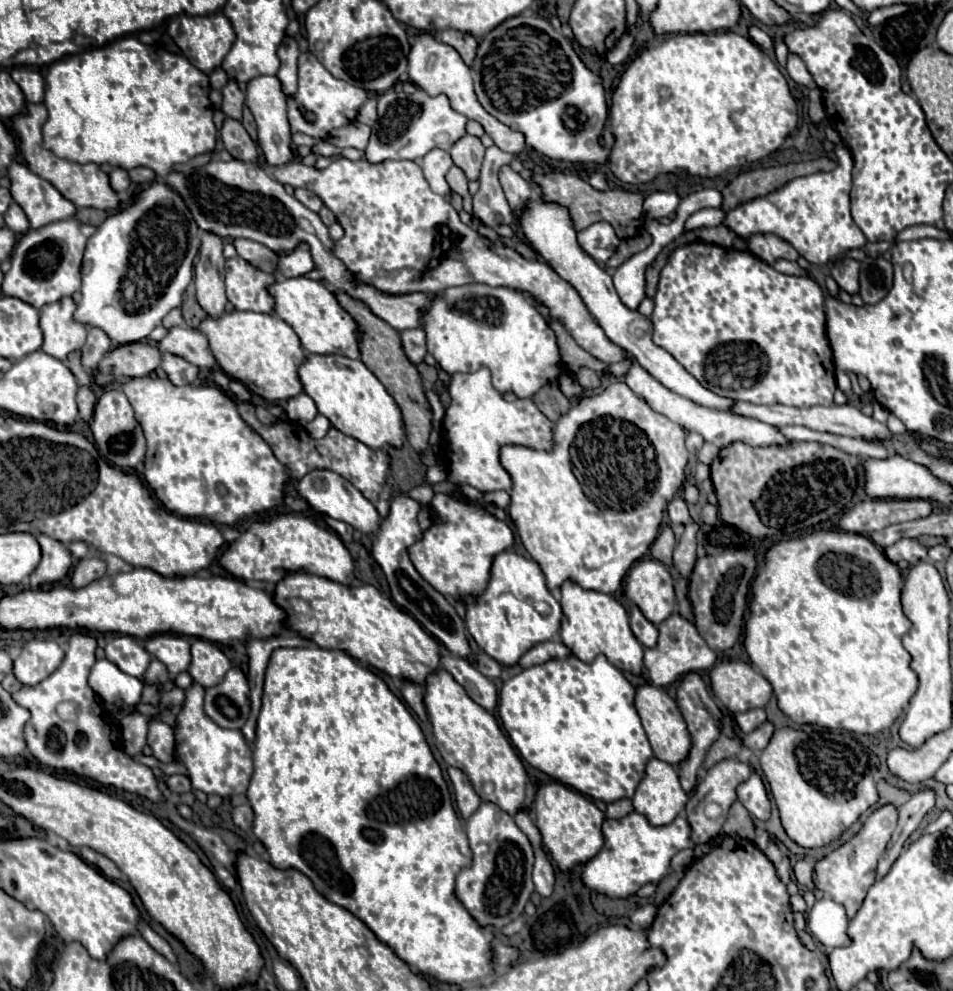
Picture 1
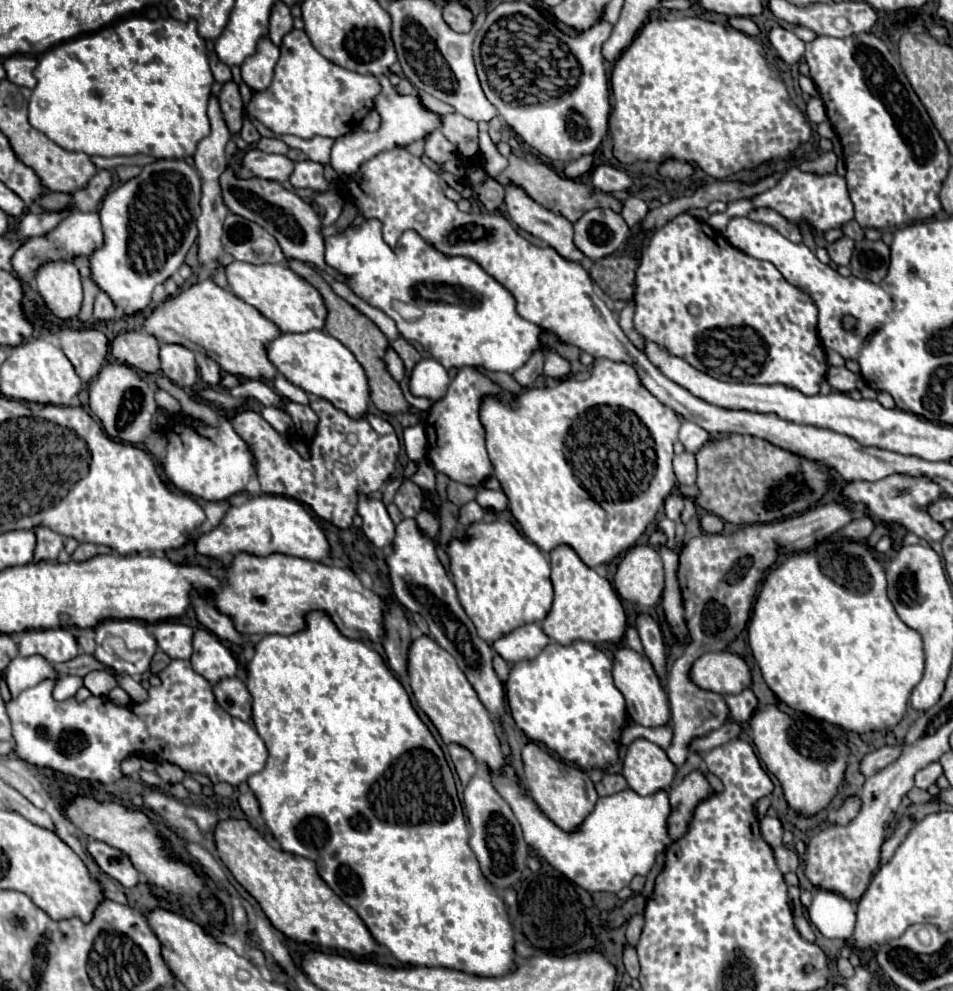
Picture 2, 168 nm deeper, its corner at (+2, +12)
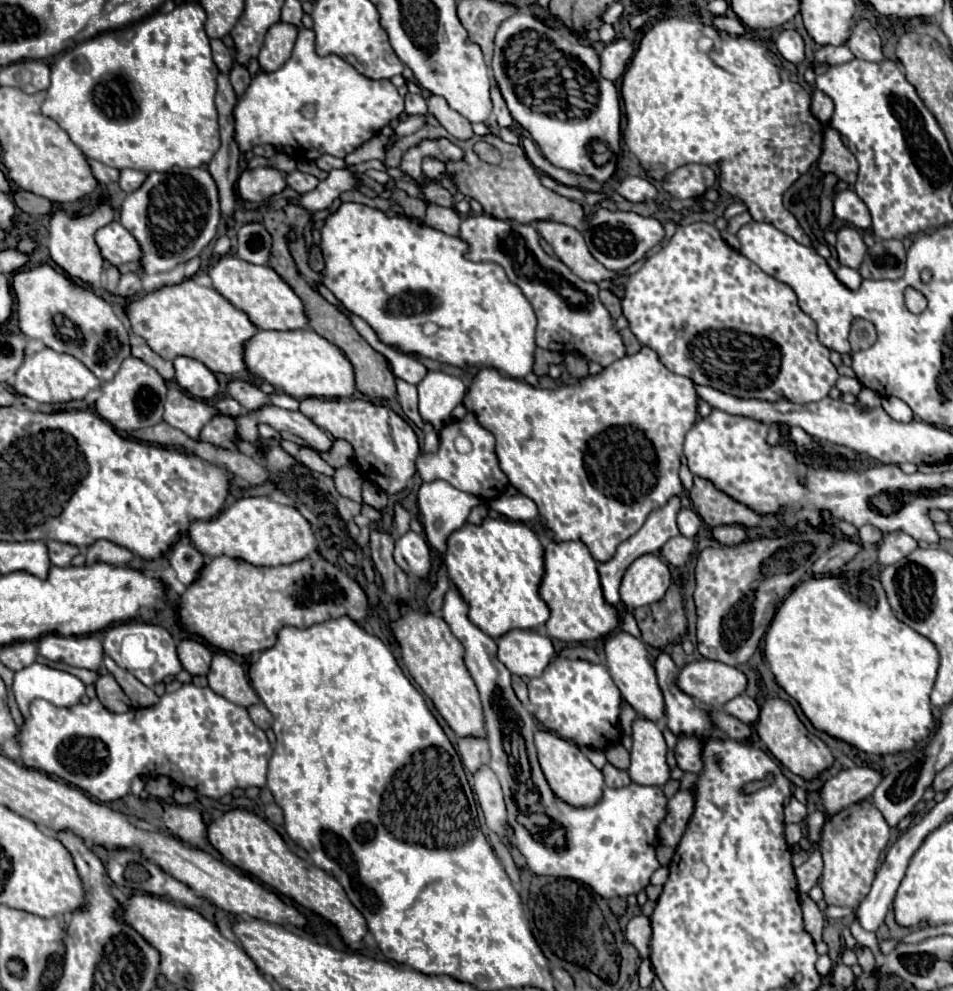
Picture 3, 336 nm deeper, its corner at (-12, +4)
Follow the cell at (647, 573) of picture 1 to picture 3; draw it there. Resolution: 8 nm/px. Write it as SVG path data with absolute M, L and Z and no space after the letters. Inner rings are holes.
M647 553L637 557L621 579L621 601L627 609L651 605L661 601L667 587L671 585L671 573L667 563L659 555Z

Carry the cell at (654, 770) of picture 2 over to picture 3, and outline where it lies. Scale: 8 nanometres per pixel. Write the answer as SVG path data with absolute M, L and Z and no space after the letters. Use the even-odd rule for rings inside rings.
M637 717L631 725L633 729L633 745L631 745L631 765L629 765L629 777L639 785L665 785L669 781L669 767L667 767L667 745L661 733L661 727L655 721L649 721L645 717Z

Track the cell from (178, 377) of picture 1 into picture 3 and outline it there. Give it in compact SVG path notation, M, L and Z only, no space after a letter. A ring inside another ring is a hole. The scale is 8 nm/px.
M177 357L173 363L177 371L175 379L189 395L209 401L219 391L217 377L201 361L191 357Z

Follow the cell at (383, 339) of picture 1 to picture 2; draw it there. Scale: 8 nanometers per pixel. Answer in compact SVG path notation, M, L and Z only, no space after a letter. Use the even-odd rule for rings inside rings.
M289 261L289 267L291 267L297 275L301 275L305 281L309 281L313 287L317 287L319 293L323 295L325 307L327 307L327 311L329 311L325 329L329 331L329 335L333 335L335 339L339 339L339 341L357 357L357 361L363 365L363 369L365 369L365 373L367 373L367 379L369 379L373 405L375 405L379 411L387 413L387 415L411 413L411 405L405 401L399 383L397 383L397 381L391 377L391 373L387 371L385 353L387 353L387 349L389 349L389 339L383 335L383 331L381 331L371 319L367 319L361 311L357 311L351 303L347 303L345 299L341 299L339 295L335 295L335 291L331 289L331 285L329 285L313 267L309 267L309 265L301 263L301 261Z

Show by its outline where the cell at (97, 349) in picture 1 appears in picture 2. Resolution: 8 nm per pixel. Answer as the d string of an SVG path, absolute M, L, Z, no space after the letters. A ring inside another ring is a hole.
M101 291L95 299L95 309L93 309L93 321L113 321L115 319L115 305L111 299Z

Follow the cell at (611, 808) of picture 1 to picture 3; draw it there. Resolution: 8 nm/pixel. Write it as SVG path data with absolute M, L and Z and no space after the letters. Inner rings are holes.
M607 763L603 769L603 775L605 775L605 785L607 787L627 787L631 783L631 777L627 771L623 769L617 769L615 765Z

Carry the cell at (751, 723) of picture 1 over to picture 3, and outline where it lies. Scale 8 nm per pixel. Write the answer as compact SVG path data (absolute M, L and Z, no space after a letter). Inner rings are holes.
M741 693L739 697L727 701L723 705L723 711L743 723L755 723L759 717L759 705L747 693Z

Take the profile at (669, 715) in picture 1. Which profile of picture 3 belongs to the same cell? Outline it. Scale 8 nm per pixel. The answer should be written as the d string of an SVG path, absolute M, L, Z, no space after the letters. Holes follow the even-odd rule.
M615 631L611 635L607 635L605 643L603 643L603 651L605 651L605 665L607 671L611 675L611 679L615 681L615 685L619 687L621 695L625 697L625 701L641 715L647 717L651 721L659 721L665 717L665 709L663 709L663 695L661 689L657 685L657 677L655 677L655 661L647 651L647 645L637 639L631 637L627 631Z

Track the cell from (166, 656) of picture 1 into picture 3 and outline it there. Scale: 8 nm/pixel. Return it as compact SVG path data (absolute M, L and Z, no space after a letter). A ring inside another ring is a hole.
M185 639L179 643L179 659L185 671L191 675L207 675L211 667L213 653L207 645L203 645L197 639Z

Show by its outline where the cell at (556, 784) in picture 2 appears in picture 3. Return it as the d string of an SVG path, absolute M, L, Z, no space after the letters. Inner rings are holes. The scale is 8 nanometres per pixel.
M539 729L535 733L535 747L537 747L541 769L557 797L567 801L569 805L583 805L583 807L595 805L601 799L603 787L605 787L603 773L581 753L581 749L575 743L571 743L551 731Z

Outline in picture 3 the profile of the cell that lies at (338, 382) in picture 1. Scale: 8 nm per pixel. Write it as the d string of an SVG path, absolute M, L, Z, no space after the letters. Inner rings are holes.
M313 329L259 331L243 345L243 359L249 375L271 383L299 401L307 397L351 397L355 391L355 373L349 359Z

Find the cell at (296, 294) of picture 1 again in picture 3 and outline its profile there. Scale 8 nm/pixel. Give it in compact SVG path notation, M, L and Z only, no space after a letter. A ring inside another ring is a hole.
M223 255L217 263L213 263L207 271L211 277L213 289L221 293L231 305L235 305L239 311L243 311L249 321L257 329L305 329L307 317L301 299L293 293L293 289L267 265L251 265L243 259L237 259L235 255Z

